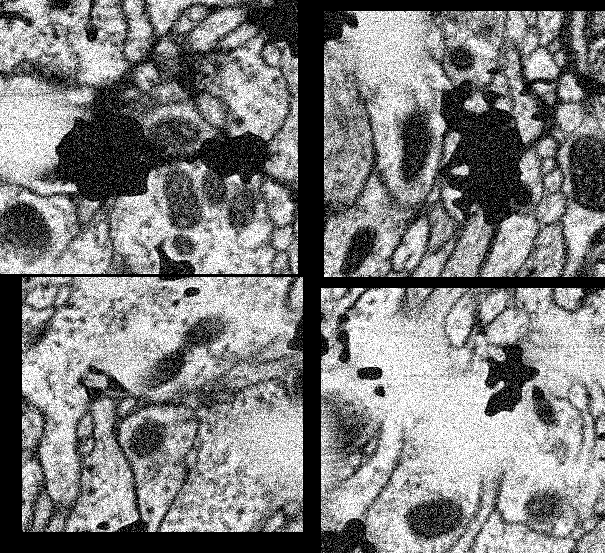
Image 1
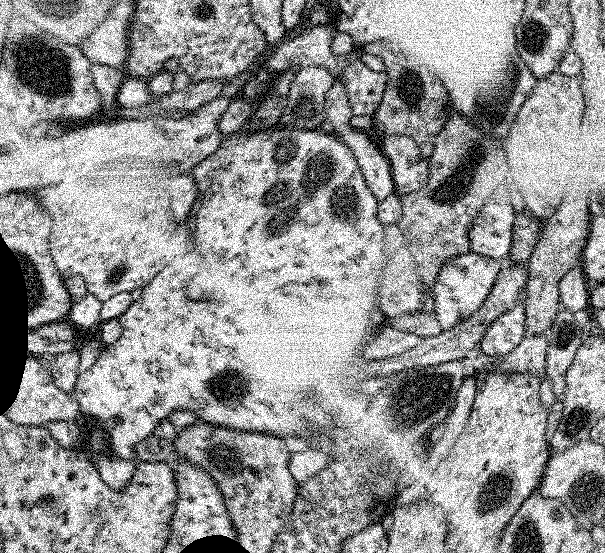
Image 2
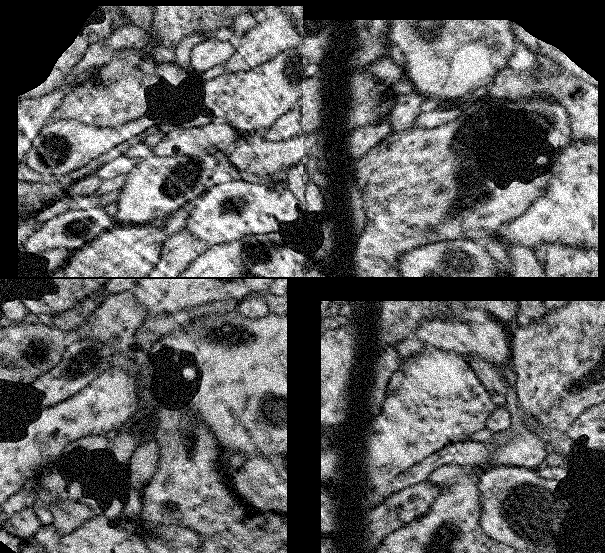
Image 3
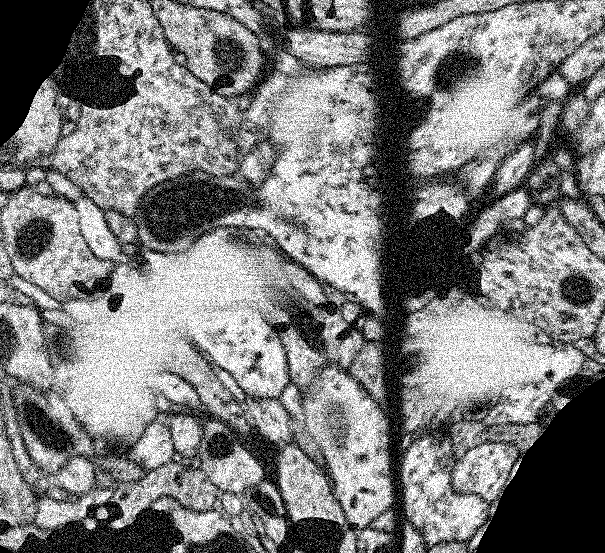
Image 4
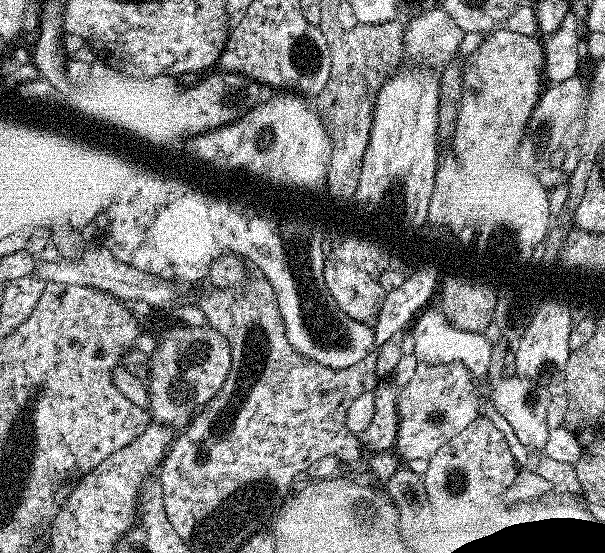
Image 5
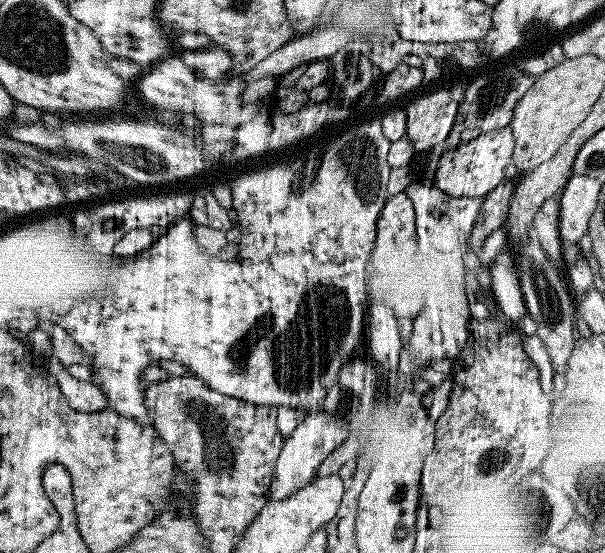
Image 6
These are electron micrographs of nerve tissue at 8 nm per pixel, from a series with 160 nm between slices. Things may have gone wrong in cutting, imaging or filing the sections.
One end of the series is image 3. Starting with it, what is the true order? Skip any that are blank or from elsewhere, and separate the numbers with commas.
3, 5, 4, 1, 2, 6

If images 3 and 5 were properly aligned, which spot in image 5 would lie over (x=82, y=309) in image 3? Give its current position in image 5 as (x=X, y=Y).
(x=449, y=59)

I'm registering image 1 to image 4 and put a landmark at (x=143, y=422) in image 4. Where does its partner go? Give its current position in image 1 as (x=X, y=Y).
(x=489, y=345)

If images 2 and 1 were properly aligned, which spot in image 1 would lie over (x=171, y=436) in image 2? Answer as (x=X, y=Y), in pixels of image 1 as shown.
(x=97, y=433)

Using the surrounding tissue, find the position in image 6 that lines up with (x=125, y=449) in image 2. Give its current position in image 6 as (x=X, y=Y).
(x=92, y=376)

